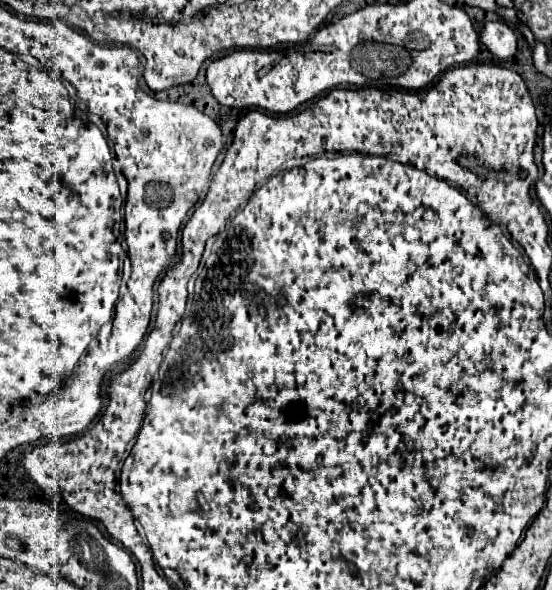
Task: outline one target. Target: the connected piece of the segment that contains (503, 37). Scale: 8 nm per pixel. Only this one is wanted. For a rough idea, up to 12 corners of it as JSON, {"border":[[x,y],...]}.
{"border":[[486,22],[480,40],[500,60],[516,54],[506,22]]}

